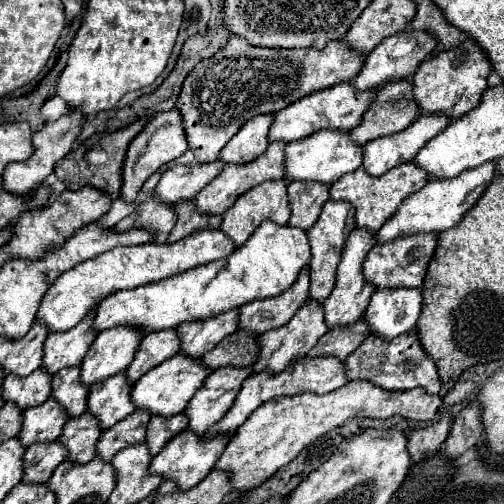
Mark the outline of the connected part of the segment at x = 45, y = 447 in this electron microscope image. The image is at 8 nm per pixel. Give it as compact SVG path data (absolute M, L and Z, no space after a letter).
M60 442L34 444L24 452L22 460L22 482L26 484L44 484L52 476L54 468L66 460L66 448Z

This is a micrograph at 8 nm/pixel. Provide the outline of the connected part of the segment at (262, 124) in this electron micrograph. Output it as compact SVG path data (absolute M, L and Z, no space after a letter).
M256 116L240 128L240 132L228 142L228 148L220 152L218 162L224 164L248 164L256 160L268 146L268 128L272 124L272 116Z

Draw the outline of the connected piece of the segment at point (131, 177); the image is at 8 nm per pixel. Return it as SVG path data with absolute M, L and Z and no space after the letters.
M176 108L172 112L166 114L156 114L146 126L144 130L136 136L136 140L130 142L128 152L126 152L126 160L124 160L124 168L122 168L122 188L120 194L122 198L130 204L136 200L142 184L164 164L176 160L178 156L182 156L188 150L188 142L184 140L184 130L182 130L182 120L180 114L176 112Z

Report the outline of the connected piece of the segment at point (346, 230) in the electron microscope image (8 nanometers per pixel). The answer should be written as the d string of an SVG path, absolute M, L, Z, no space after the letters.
M328 200L324 206L326 208L322 210L320 220L306 232L308 240L310 240L310 248L312 248L308 300L314 300L318 304L322 304L330 296L330 292L332 292L332 288L336 284L336 272L338 272L338 264L342 260L344 244L346 244L350 232L356 228L356 224L354 224L354 208L350 204Z

